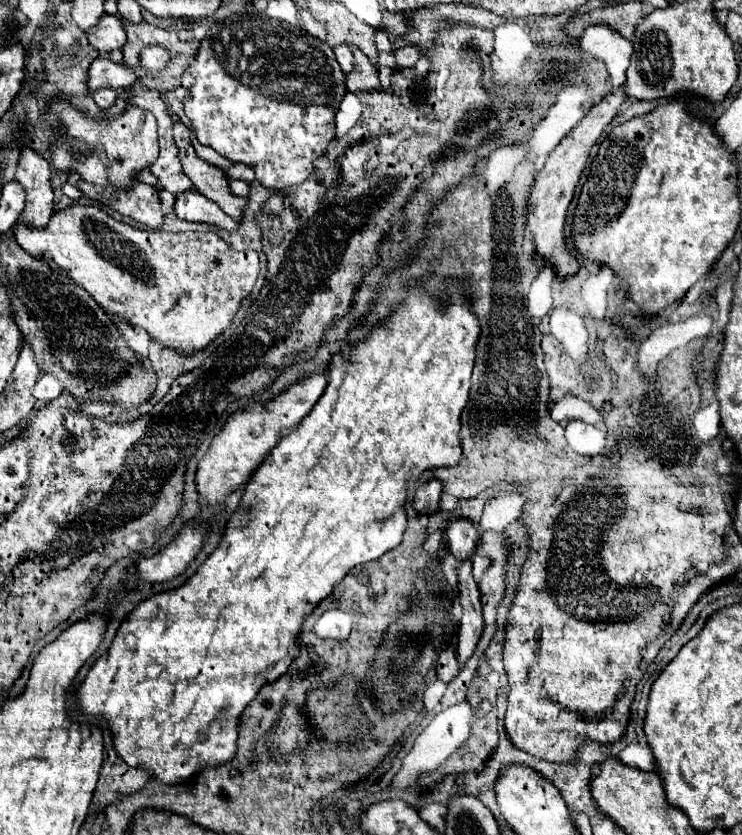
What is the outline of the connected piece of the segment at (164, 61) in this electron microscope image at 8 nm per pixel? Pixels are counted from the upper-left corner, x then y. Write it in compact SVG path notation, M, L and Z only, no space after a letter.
M148 45L140 51L140 67L146 69L148 73L156 73L168 67L172 59L172 53L164 49L162 45Z

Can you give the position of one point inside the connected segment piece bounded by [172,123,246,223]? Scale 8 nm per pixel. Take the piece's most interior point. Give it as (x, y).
(209, 180)

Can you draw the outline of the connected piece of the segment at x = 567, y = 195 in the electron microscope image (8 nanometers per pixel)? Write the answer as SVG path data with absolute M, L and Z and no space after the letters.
M620 85L616 91L612 91L610 95L606 95L600 103L596 103L594 107L590 107L590 111L584 115L584 119L576 125L576 129L572 129L558 145L556 149L548 155L544 169L538 173L536 183L530 191L530 201L532 201L532 215L528 215L528 229L534 235L534 245L536 245L536 253L546 259L552 261L558 267L558 275L574 275L578 271L578 259L568 251L566 247L566 237L564 237L564 225L566 225L566 213L568 207L572 203L574 197L574 189L580 181L580 175L586 167L588 161L588 153L592 149L592 145L598 141L600 133L610 125L610 121L614 121L614 117L618 115L620 105L626 101L626 93L624 93L624 85Z

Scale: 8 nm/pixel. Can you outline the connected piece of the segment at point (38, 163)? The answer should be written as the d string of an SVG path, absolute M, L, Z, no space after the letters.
M24 149L20 153L18 161L18 171L16 179L24 185L26 191L26 207L20 215L20 219L28 225L44 227L54 213L52 201L54 201L54 191L50 183L50 165L48 161L38 155L32 149Z

